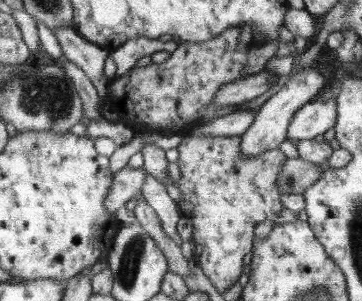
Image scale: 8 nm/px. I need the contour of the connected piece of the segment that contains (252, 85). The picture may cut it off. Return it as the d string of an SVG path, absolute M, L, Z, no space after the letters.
M265 69L261 73L228 83L213 98L213 105L215 107L237 106L237 104L253 101L271 89L270 79L272 79L272 73Z

